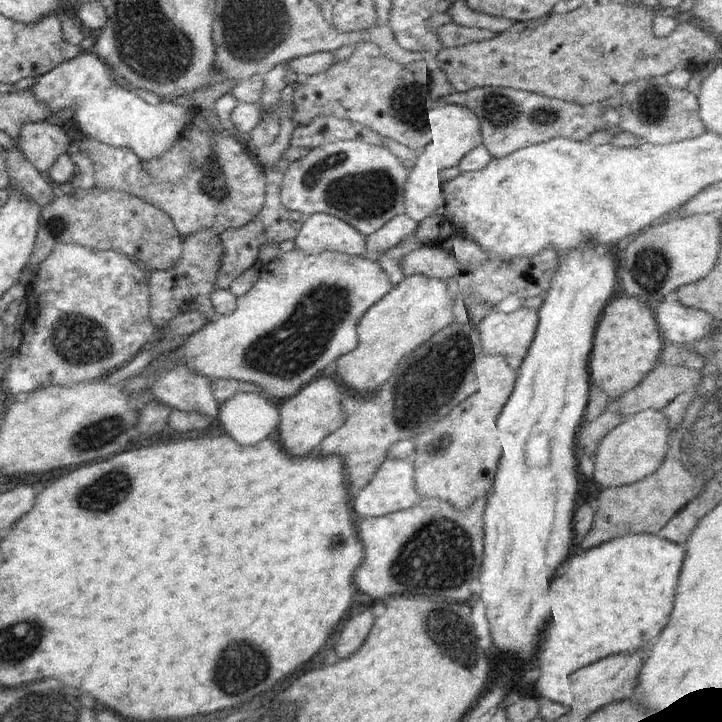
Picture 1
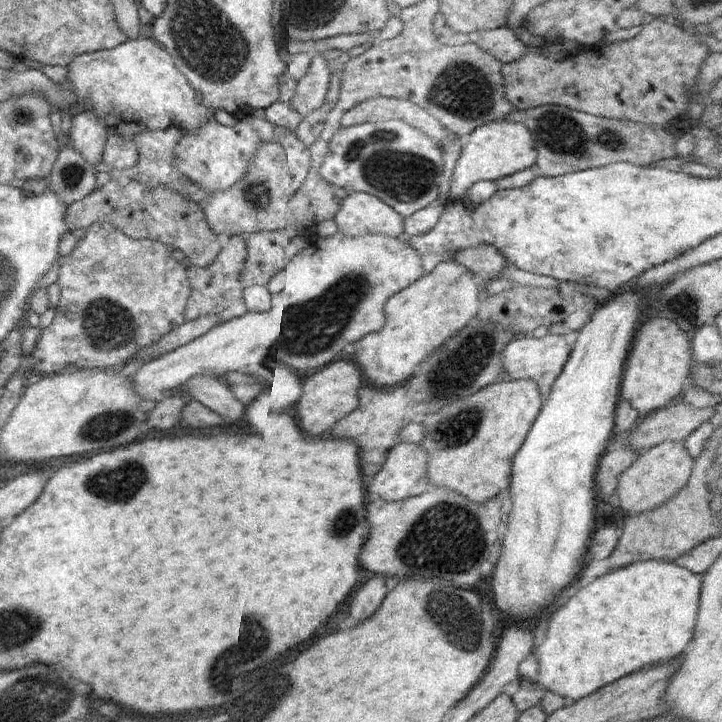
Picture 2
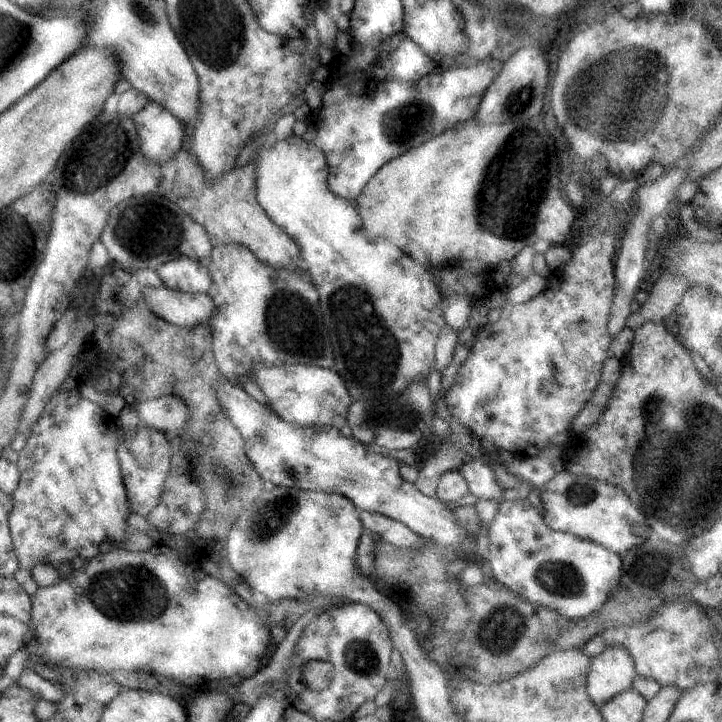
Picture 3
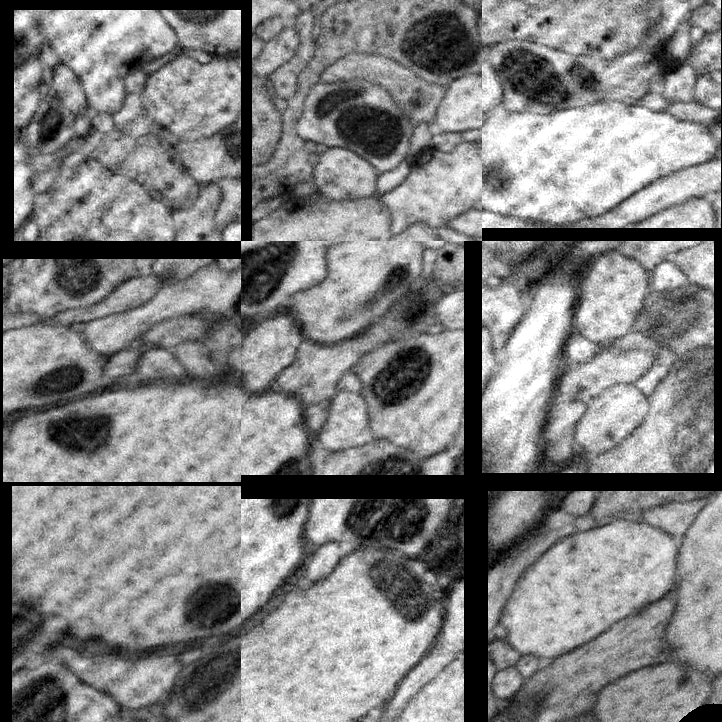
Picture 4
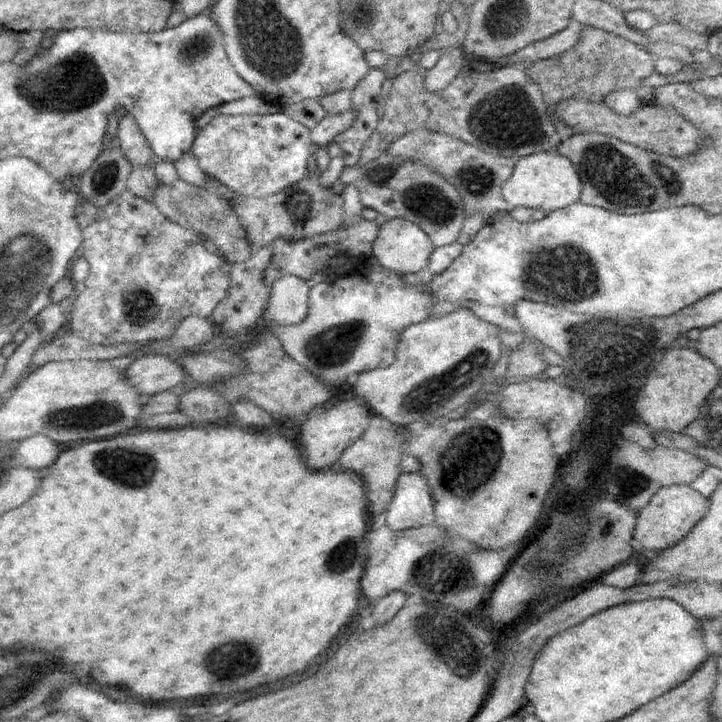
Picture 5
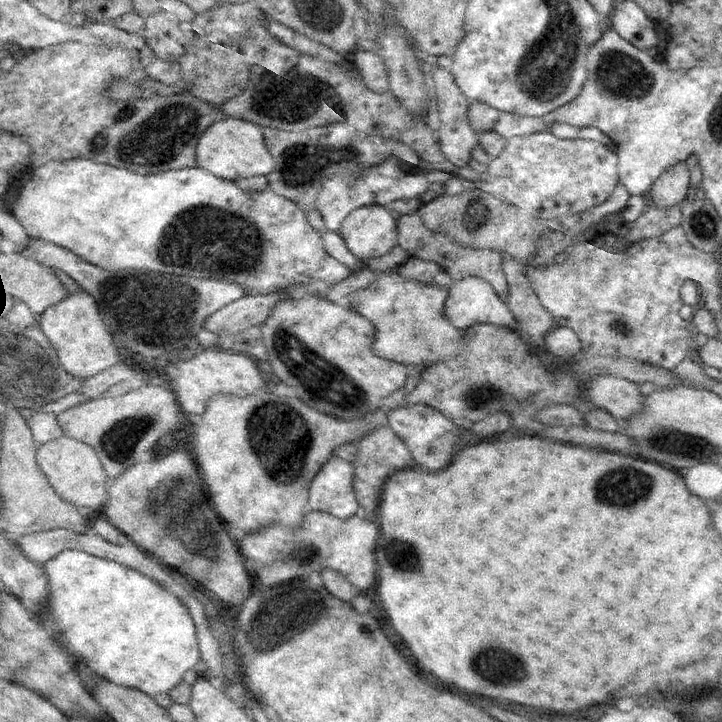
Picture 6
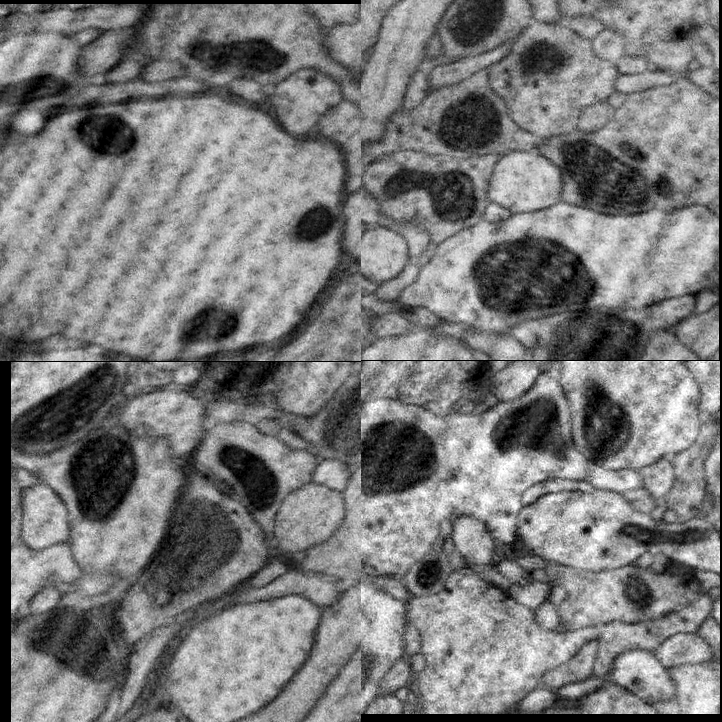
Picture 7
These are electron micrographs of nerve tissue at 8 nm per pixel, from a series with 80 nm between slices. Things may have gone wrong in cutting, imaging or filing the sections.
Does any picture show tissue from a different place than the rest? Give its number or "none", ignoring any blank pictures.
3

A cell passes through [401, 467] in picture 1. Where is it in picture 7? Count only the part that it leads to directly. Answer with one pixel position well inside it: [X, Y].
[45, 519]

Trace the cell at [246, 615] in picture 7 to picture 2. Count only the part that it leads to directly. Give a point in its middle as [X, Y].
[645, 614]

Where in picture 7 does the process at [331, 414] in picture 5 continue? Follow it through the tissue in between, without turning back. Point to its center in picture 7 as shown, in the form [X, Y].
[301, 100]

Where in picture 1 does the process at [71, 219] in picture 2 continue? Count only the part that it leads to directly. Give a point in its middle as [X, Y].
[100, 220]

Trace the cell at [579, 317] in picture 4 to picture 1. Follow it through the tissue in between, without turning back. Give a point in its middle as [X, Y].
[627, 344]

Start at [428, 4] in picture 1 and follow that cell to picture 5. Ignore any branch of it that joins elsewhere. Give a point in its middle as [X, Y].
[507, 16]

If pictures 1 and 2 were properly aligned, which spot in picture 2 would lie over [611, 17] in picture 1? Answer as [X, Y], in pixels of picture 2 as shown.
[671, 46]

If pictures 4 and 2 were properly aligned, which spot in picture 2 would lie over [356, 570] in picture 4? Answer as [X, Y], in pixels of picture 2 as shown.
[404, 599]

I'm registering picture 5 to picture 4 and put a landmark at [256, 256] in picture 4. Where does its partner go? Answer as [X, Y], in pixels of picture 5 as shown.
[337, 328]

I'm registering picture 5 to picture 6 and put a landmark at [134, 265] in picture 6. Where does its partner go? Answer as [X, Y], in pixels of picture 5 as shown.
[631, 307]

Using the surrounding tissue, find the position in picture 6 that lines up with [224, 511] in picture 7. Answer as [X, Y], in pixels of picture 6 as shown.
[158, 472]

